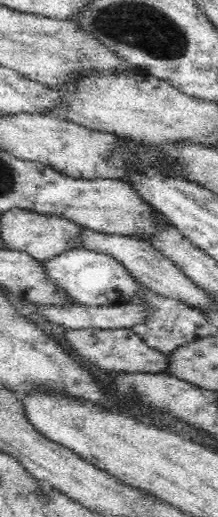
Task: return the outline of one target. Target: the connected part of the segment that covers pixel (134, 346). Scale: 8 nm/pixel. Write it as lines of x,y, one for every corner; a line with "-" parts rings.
131,328
126,329
69,329
65,338
76,355
94,364
100,370
116,373
172,373
172,357
163,350
154,349

